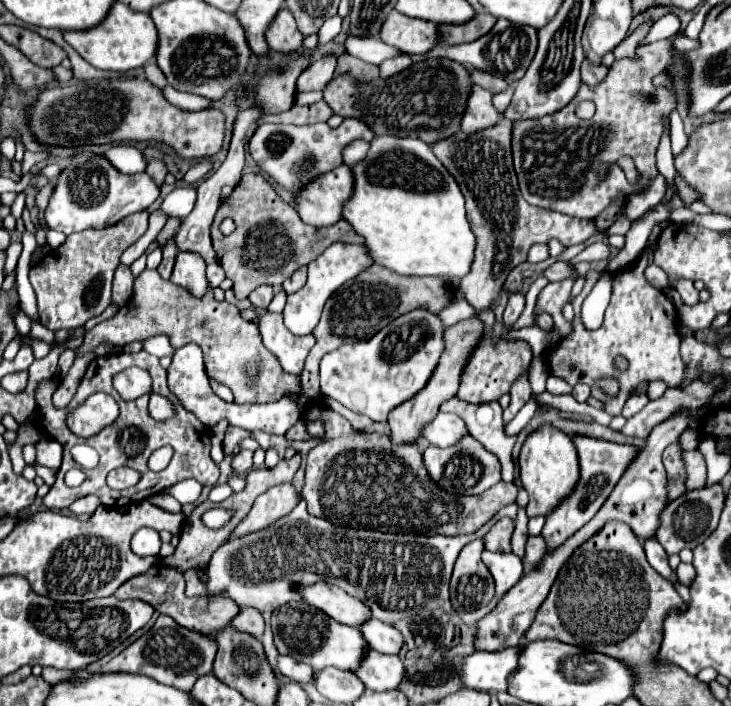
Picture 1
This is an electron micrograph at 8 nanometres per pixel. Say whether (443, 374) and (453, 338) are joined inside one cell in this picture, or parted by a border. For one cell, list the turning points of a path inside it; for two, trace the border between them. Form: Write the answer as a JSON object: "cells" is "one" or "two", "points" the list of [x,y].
{"cells":"one","points":[[455,355]]}

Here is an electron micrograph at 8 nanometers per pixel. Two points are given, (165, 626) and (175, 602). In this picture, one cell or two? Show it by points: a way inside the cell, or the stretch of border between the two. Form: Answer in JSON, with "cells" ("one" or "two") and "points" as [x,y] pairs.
{"cells":"two","points":[[160,614],[173,617],[178,625],[186,629],[216,638]]}

